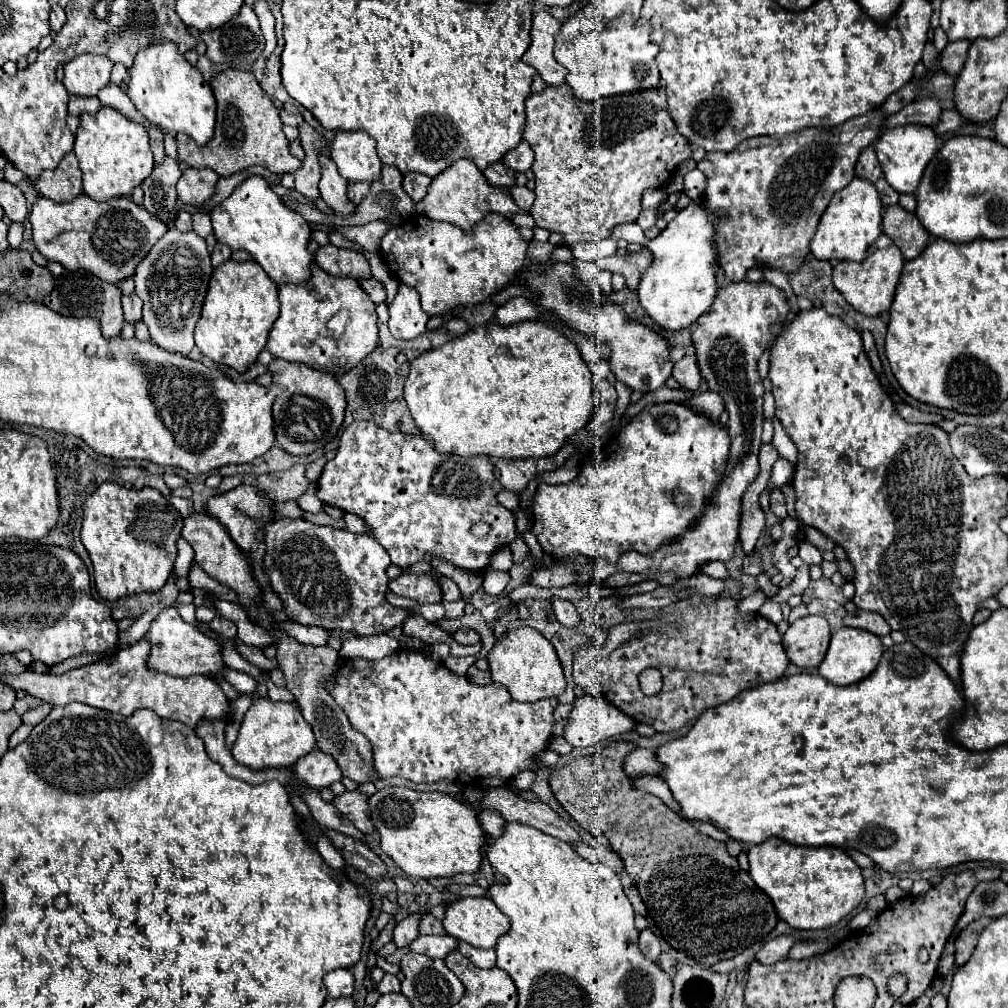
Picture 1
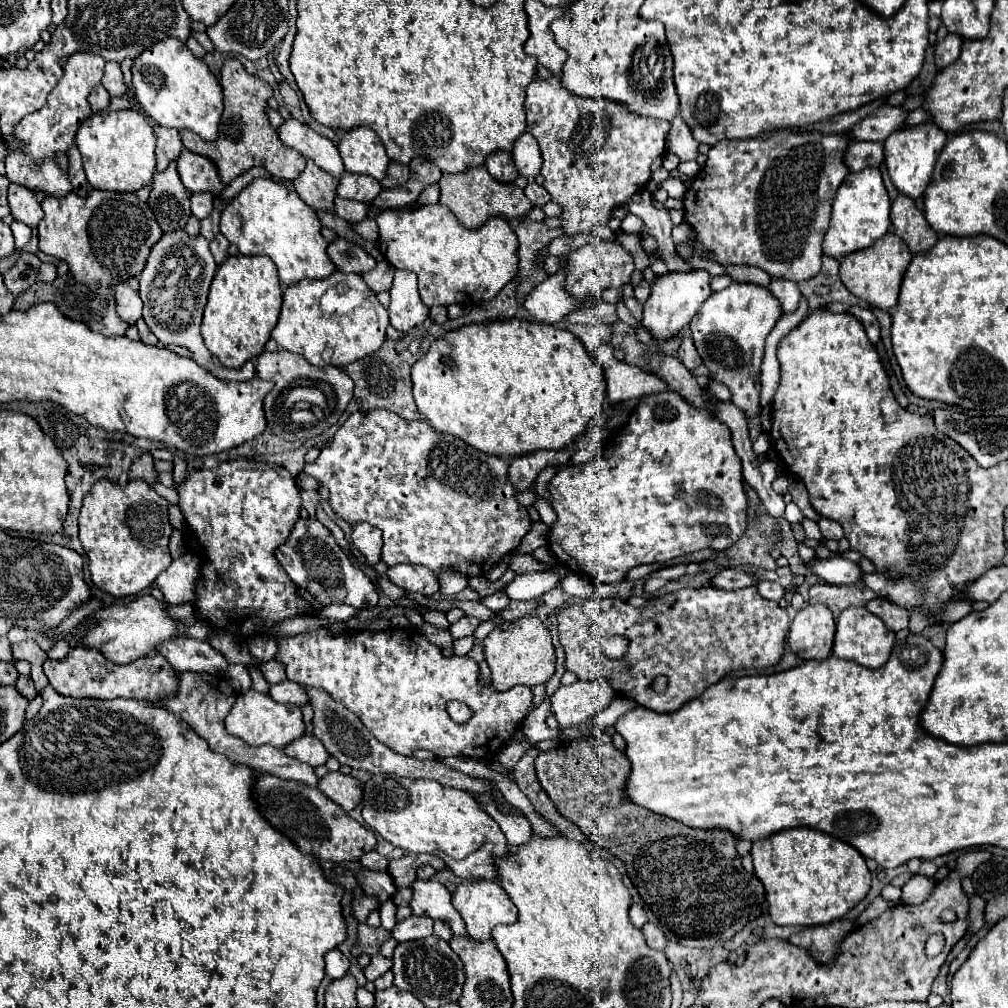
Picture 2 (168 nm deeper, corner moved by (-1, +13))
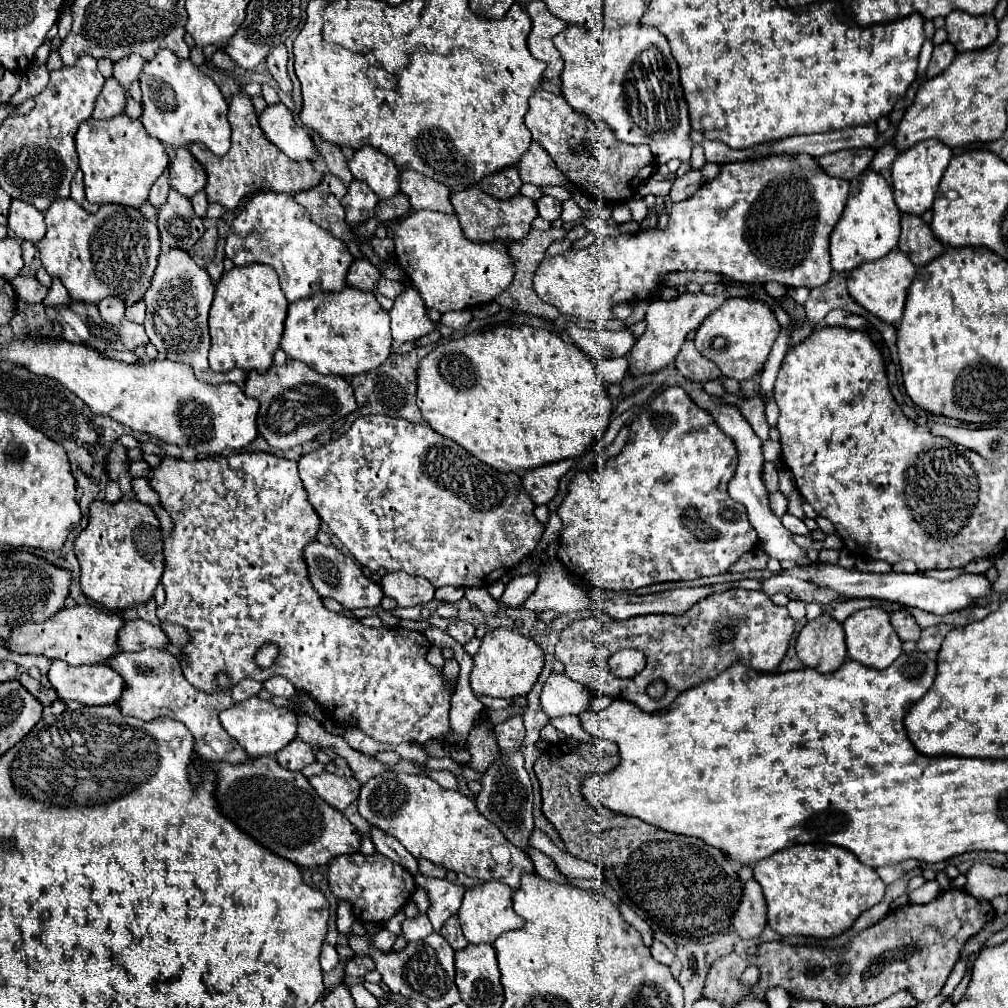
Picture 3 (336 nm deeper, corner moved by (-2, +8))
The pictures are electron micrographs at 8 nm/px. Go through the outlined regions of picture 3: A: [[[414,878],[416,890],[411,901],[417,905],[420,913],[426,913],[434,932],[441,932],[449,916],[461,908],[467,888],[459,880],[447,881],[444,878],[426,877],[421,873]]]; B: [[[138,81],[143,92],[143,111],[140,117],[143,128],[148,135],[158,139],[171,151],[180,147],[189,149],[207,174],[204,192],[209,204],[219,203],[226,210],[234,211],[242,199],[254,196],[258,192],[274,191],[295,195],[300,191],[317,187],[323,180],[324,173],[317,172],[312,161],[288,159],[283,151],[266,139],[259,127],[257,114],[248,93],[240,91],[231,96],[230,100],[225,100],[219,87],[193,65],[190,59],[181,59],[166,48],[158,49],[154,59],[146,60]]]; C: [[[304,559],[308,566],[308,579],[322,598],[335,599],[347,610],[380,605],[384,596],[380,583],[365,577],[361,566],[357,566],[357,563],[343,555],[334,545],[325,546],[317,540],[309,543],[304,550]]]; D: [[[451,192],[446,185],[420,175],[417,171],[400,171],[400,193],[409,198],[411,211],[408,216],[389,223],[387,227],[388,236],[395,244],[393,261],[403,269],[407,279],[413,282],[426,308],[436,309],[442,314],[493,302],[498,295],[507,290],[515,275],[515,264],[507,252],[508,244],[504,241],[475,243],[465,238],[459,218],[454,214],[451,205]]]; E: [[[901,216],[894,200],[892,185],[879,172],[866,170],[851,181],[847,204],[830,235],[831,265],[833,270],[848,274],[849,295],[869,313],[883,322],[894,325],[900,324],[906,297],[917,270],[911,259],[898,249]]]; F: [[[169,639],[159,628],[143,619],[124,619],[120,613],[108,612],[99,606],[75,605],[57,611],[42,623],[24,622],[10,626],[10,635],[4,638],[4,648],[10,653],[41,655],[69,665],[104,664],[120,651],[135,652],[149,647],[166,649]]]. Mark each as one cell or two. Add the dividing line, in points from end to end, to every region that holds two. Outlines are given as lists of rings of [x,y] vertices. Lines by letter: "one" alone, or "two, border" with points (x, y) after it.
A: two, border (416, 888), (421, 886), (427, 892), (430, 905), (426, 912)
B: two, border (228, 100), (228, 150), (222, 155), (216, 154), (199, 142), (192, 142), (188, 147)
C: one
D: two, border (411, 211), (430, 209), (453, 214)
E: two, border (897, 248), (894, 248), (880, 258), (863, 262), (847, 273)
F: two, border (124, 619), (117, 632), (117, 647), (119, 651)

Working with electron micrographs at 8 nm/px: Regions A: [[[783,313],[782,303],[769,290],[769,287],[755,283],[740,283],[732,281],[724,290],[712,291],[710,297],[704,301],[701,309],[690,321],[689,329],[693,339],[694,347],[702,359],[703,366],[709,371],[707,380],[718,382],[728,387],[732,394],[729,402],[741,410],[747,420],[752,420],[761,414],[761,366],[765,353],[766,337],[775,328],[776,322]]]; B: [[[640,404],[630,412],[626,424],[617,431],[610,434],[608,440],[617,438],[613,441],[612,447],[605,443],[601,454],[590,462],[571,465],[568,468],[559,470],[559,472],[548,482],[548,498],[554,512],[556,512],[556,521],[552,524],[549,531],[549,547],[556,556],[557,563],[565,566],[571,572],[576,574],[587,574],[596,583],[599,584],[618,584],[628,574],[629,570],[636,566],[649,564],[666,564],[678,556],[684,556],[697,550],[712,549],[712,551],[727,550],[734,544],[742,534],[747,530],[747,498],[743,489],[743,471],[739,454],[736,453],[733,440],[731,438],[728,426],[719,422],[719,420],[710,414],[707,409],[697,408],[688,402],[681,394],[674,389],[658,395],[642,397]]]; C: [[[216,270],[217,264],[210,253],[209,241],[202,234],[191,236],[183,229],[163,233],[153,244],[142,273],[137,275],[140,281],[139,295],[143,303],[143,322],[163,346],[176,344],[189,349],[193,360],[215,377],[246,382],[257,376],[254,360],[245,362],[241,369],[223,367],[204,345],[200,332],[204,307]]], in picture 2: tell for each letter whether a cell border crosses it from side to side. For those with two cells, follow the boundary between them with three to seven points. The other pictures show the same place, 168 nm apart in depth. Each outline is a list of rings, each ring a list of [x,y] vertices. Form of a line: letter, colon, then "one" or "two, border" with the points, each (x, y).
A: one
B: one
C: one

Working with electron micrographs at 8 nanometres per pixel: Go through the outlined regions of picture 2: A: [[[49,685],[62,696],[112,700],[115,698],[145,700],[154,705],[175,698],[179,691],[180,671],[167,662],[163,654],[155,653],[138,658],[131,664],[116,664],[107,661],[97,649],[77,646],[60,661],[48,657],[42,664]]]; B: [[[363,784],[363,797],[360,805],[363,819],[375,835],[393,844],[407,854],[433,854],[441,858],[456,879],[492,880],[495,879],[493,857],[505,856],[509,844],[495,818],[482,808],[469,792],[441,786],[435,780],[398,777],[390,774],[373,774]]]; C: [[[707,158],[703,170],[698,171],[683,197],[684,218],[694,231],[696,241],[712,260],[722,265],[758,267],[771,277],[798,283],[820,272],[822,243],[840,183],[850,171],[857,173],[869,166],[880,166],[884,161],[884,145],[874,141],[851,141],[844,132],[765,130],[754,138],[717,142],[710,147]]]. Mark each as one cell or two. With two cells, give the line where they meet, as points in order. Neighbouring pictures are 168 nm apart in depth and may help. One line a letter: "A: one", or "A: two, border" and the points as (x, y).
A: one
B: one
C: two, border (850, 140), (842, 152), (842, 160), (850, 170)

